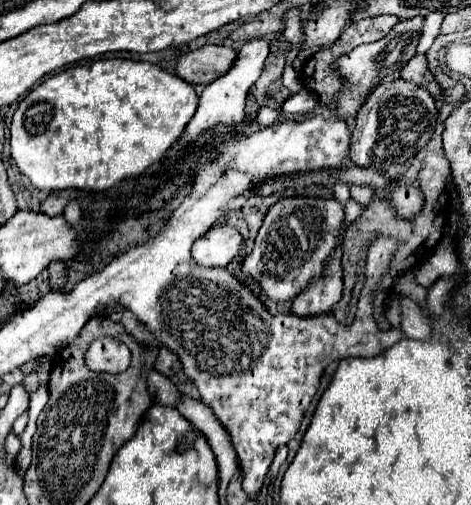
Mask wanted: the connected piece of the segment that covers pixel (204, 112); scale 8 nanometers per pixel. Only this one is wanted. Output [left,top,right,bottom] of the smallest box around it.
[175,39,269,149]

